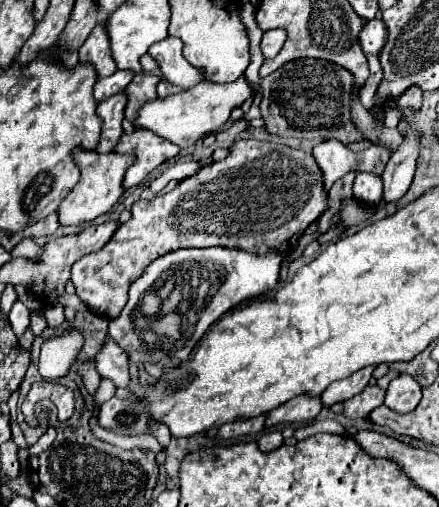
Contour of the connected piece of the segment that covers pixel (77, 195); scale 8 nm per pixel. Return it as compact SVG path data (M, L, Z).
M76 149L74 159L80 165L82 175L80 175L78 185L72 189L72 193L58 207L58 217L60 217L60 223L64 223L64 225L76 225L76 223L92 221L92 219L108 213L126 191L122 185L124 171L132 165L132 155L116 155L114 151L98 153L96 149L92 149L92 151Z

